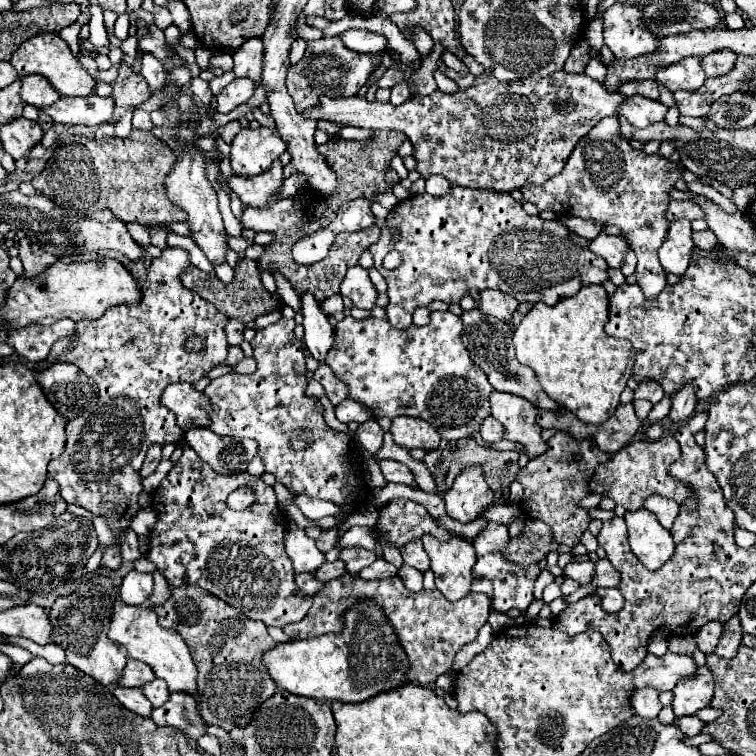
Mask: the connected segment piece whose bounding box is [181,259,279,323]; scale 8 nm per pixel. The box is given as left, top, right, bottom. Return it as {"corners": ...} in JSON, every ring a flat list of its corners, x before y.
{"corners":[[241,259,235,267,235,279,231,285,223,285,217,277,213,275,207,275,203,273,201,269,197,269,195,265,191,265,183,275,181,275,181,281,187,285,187,289,199,293,205,301,213,303,223,315,231,317,231,319,239,319,243,323,249,323,253,321,257,315,261,313,267,313,267,311,273,311,279,307,279,301,271,297,271,293,263,287,261,283,261,277,259,277,259,269,257,269,257,263,251,261,251,259]]}

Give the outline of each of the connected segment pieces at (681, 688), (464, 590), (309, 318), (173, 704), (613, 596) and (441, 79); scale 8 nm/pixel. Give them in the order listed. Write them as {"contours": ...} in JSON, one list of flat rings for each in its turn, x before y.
{"contours":[[[697,667,697,677,683,677,683,681,679,681,673,689,673,711,677,717,683,715,693,715,697,709,707,707,711,697,713,697,713,675,707,667]],[[453,535,449,541,437,541,437,537,421,537,423,539,423,547,431,559,431,569,435,573,435,585,437,589,449,599,449,601,459,601,461,597,465,597,469,593,473,575,471,569,475,565,475,549,471,545,471,541,467,541,465,537]],[[311,293,301,295,301,315,305,327,305,345,317,361,323,361,333,345,333,327]],[[171,693,165,705,153,709,151,719,159,727,175,727,183,731,193,741,205,735,205,725,199,715,197,701,187,693]],[[605,589,603,593,605,593,605,595,601,597,601,607,603,607,607,613,617,613,617,611,623,609,625,599,623,599,623,595,621,595,619,589]],[[435,71,433,75,435,75,435,81,437,81,437,85,439,85,439,91,449,93,449,95,453,95,453,93,457,93,457,91,459,91,457,83,455,83,455,81,451,81,449,77,445,77,441,71]]]}

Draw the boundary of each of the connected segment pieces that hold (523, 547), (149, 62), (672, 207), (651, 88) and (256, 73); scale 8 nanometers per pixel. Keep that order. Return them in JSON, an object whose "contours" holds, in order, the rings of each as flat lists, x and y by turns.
{"contours":[[[525,519,525,529,521,537,511,539,511,543,505,547,505,557,519,563,521,567,539,563,539,559,549,553,551,541,551,529,545,523,537,519]],[[139,49,139,63,141,63,141,75,145,77,145,81,149,83,151,87,151,93,157,93,163,89,163,85,167,83,167,73,165,73,165,67,161,65,159,59,155,59,155,55,147,53,147,51,141,51]],[[671,201,669,203,669,211,665,213,665,217,669,221,675,221,675,219,689,219,689,221,693,221,693,219,705,219,705,213,693,201]],[[645,79,645,81,627,81,619,85,619,93,633,97,633,95,643,95,649,99,659,99,659,83,653,79]],[[259,37,249,39,241,45,241,49,235,49,233,61,233,73,237,77,249,77,253,81,259,81,263,69,263,41]]]}

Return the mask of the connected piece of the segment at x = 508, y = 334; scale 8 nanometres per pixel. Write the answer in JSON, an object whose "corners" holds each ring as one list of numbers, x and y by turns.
{"corners":[[477,307,471,309,471,311,465,311,461,315,461,321,463,321,461,339,467,345,467,351,471,353,473,363,479,365,485,371,485,375,489,377,489,383,491,383,493,389,505,391,505,393,513,393,513,395,521,395,527,401,531,401,533,405,537,405,539,409,557,411,559,405,545,395,545,391,541,389,541,385,537,381,537,375,529,367,521,365,515,359,515,349,513,349,513,343,511,343,513,331,511,331,509,323,499,321,495,317,485,317]]}

